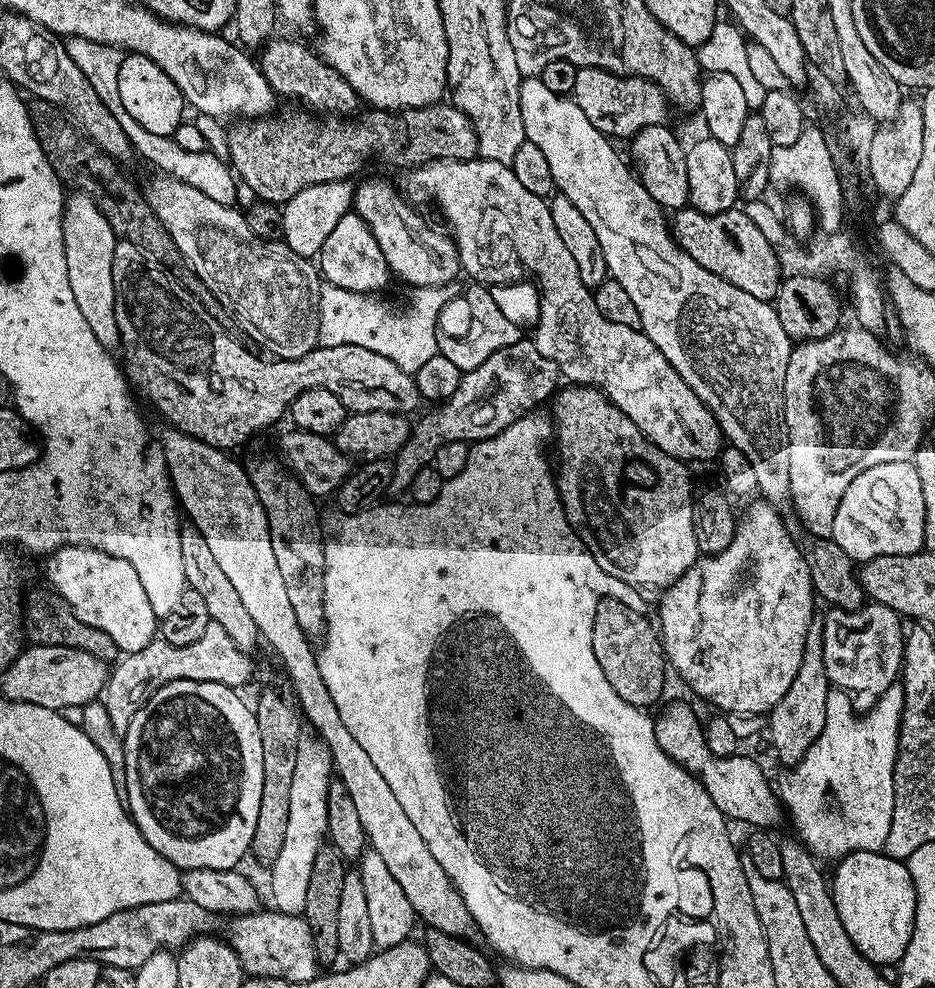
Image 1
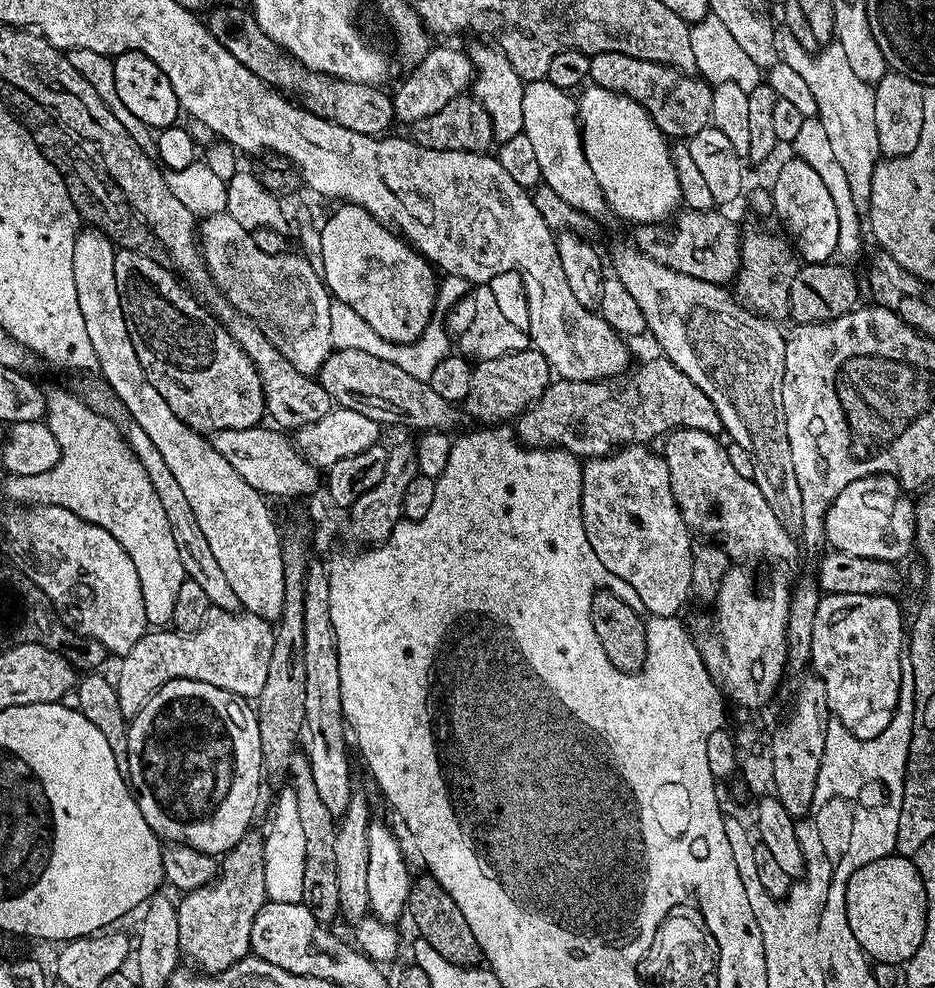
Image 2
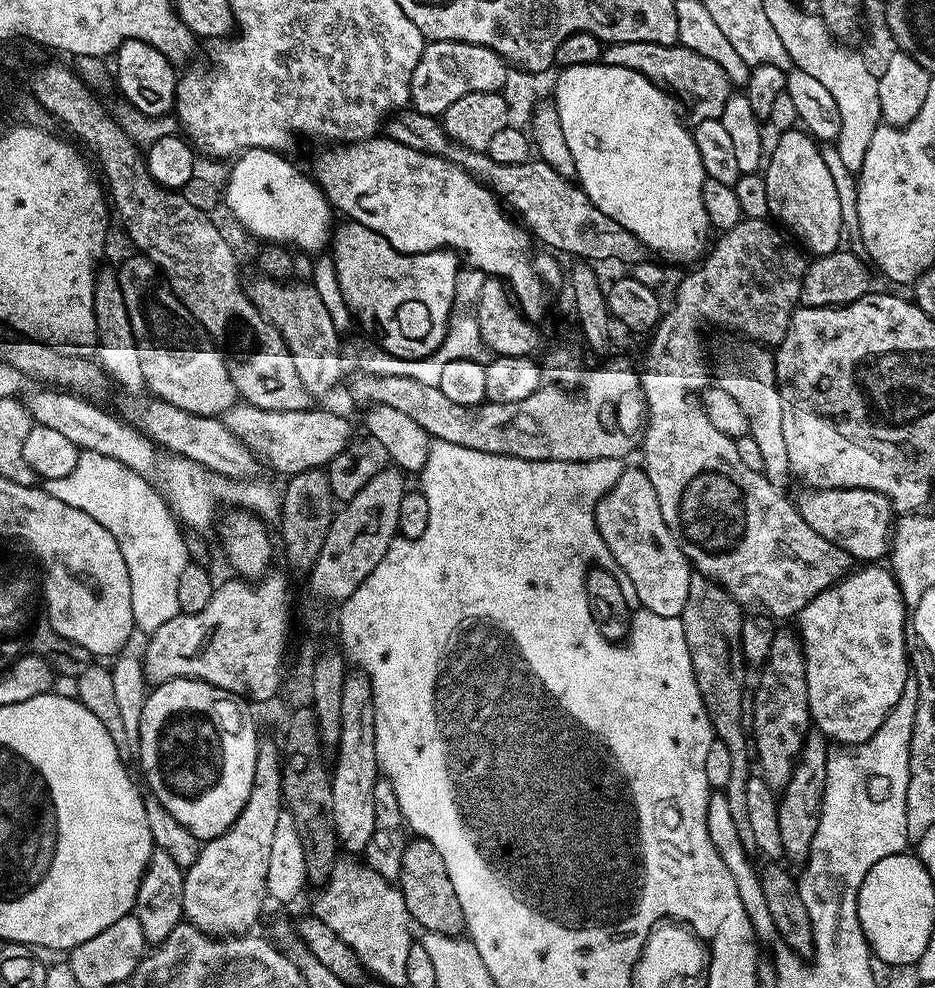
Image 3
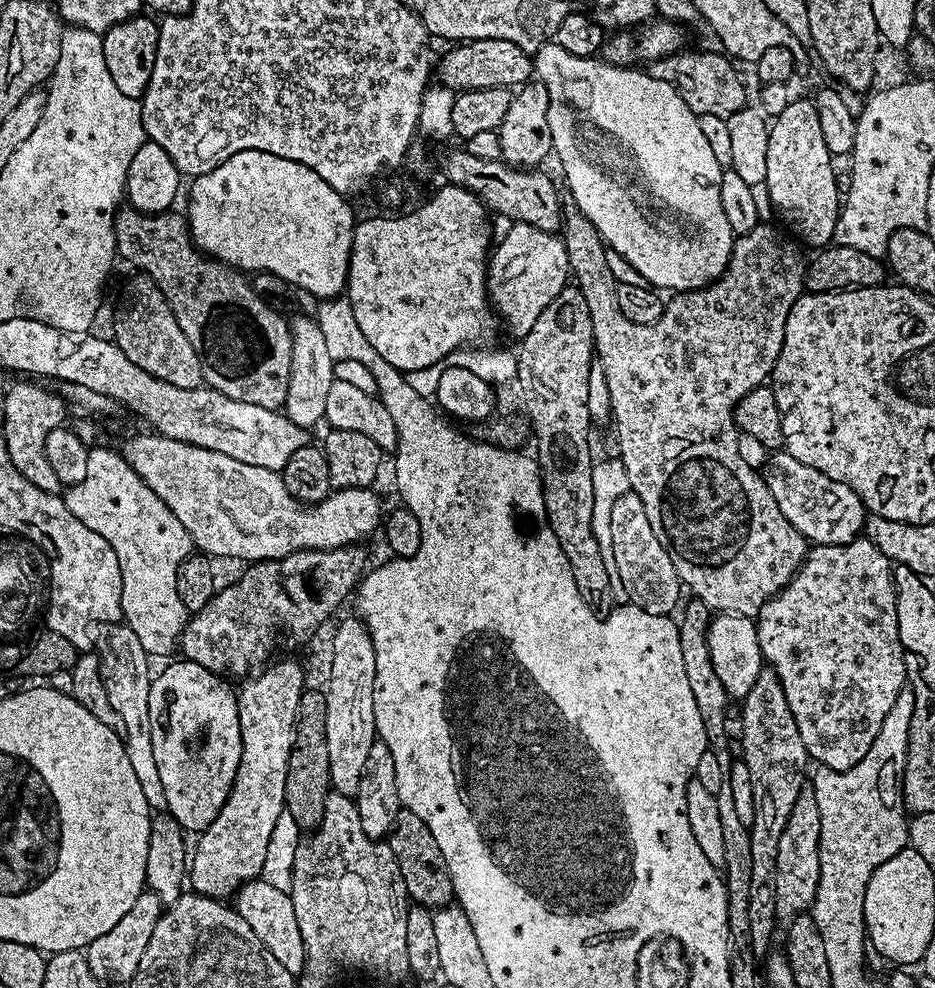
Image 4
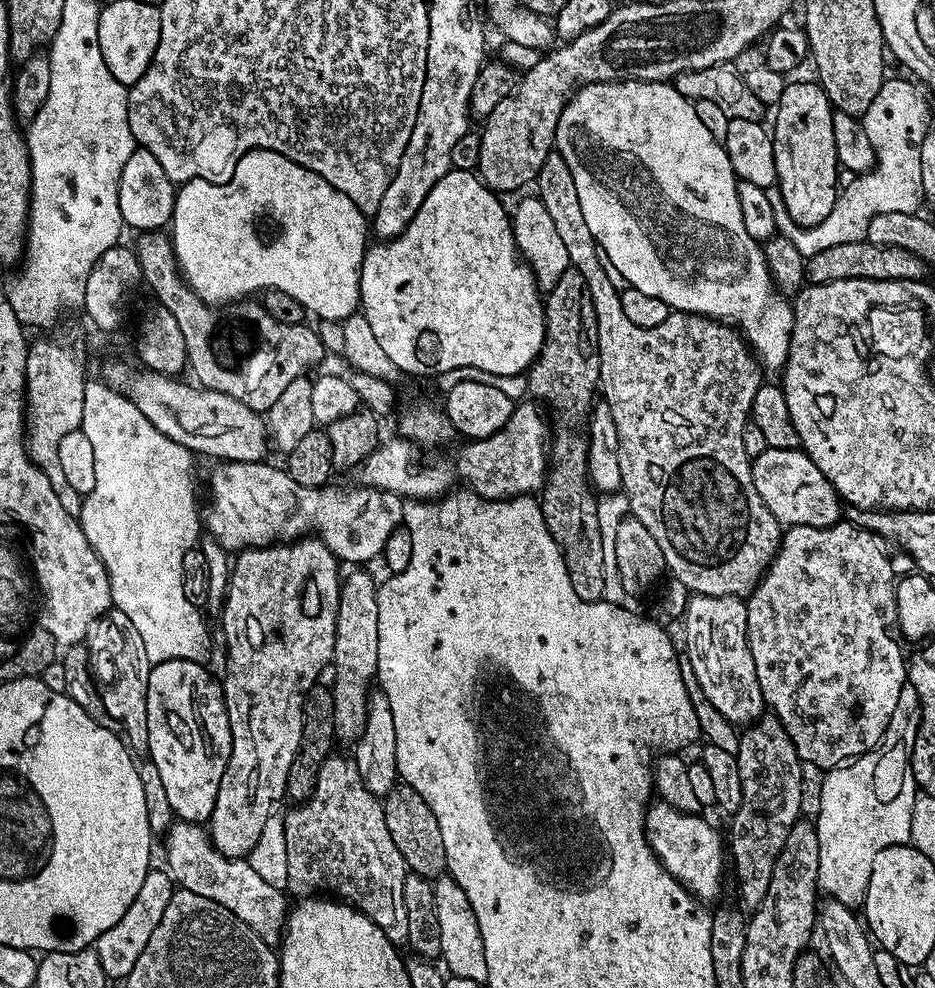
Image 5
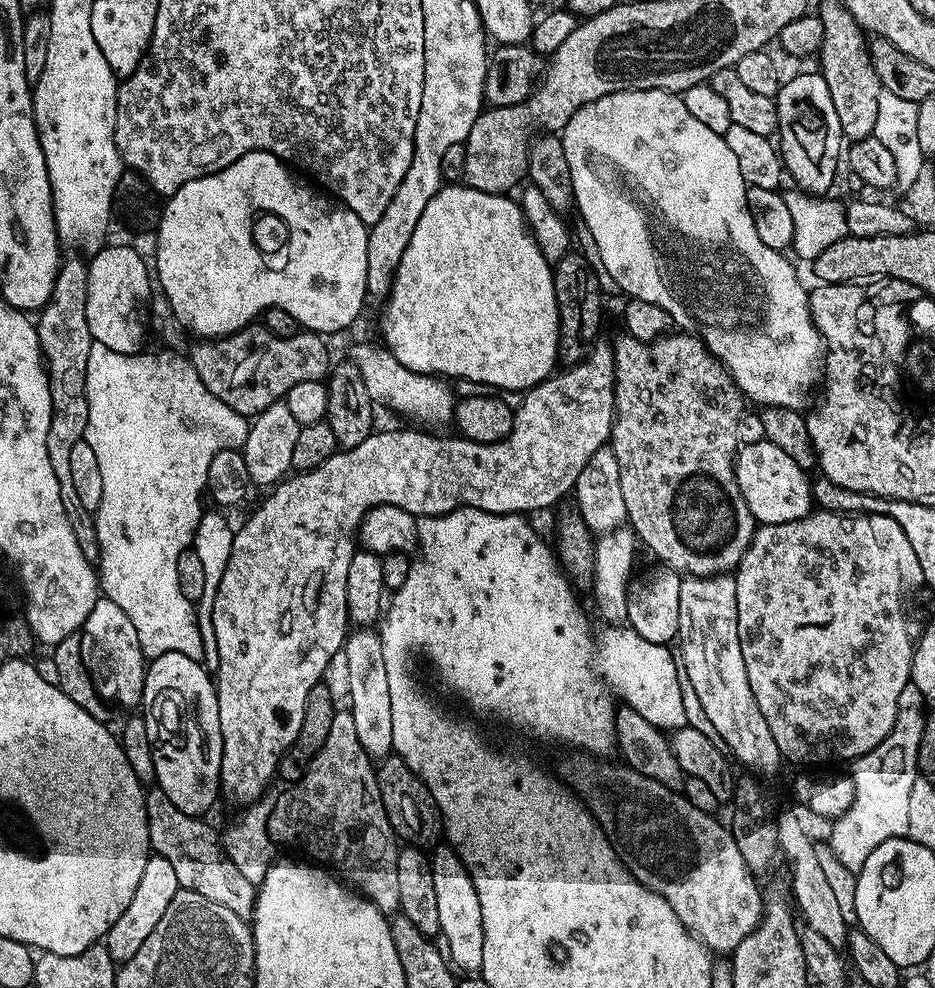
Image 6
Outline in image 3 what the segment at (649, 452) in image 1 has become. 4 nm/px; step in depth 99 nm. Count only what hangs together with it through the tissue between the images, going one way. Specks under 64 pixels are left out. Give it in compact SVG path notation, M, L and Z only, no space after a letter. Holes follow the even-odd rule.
M639 467L628 468L613 479L610 487L597 499L594 509L596 529L604 540L606 552L616 559L618 567L624 571L623 579L636 591L639 607L645 612L662 614L663 616L680 616L682 606L686 606L686 590L690 590L690 578L693 569L682 554L674 534L666 526L662 518L662 510L658 510L658 494L654 494L654 486L650 486L650 478Z

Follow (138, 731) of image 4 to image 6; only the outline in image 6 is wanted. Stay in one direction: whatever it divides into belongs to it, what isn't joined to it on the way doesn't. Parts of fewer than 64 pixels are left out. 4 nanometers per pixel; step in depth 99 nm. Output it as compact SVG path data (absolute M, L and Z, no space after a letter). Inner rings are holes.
M100 598L97 599L90 618L86 618L82 629L82 639L85 645L90 646L90 671L93 677L100 678L100 676L104 676L105 682L108 683L109 694L122 707L132 708L128 710L139 709L144 702L146 657L140 645L140 632L134 630L134 622L130 622L130 618L126 618L126 614L122 614L122 609L119 606L114 606L114 602L110 602L107 598Z

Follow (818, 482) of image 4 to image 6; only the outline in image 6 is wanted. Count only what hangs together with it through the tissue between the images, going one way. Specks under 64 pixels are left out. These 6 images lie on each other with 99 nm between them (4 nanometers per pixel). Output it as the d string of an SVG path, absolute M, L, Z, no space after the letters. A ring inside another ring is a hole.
M763 440L753 444L740 444L734 463L740 493L746 502L746 506L750 506L750 514L756 520L757 525L794 522L795 520L801 520L813 511L812 480L809 473L800 468L798 462L794 462L794 458L790 458L782 449L774 446L774 442Z

